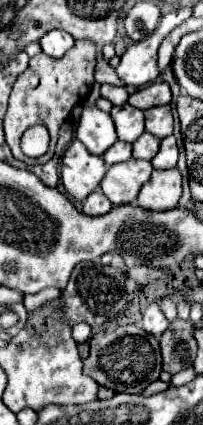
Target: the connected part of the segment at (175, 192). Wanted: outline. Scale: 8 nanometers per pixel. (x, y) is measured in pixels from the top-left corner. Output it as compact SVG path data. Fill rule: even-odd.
M176 168L154 170L150 180L142 186L138 194L138 206L144 210L164 212L176 208L182 196L182 176Z

